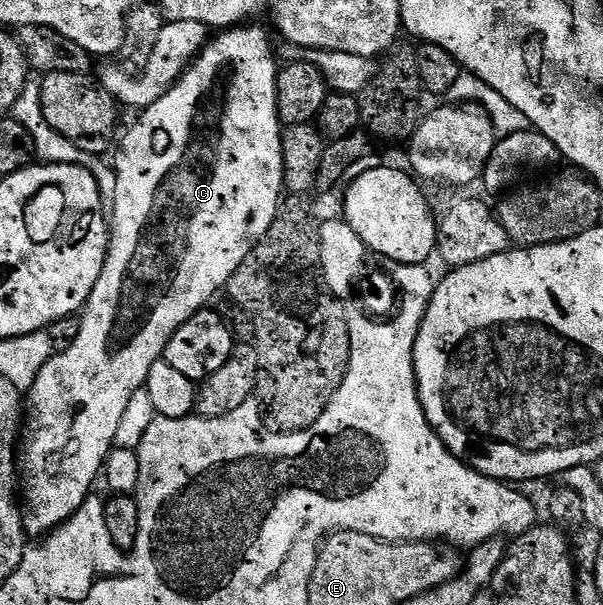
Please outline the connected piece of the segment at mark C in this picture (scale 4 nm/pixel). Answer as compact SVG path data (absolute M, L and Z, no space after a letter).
M250 22L245 26L235 26L229 30L223 31L221 34L215 35L213 39L207 43L202 52L194 61L191 62L190 67L178 80L172 90L168 90L168 94L164 94L164 98L160 98L160 102L156 102L152 106L148 106L141 113L142 116L138 120L138 124L134 124L126 132L126 137L122 140L122 153L112 160L113 168L116 172L117 179L117 203L115 214L108 220L108 227L110 229L110 245L106 251L106 265L100 274L100 278L96 282L96 286L92 290L89 300L86 301L84 311L81 313L82 325L80 326L80 334L76 334L76 342L72 342L72 346L68 346L68 350L63 352L55 352L50 357L50 361L44 366L44 370L40 370L40 374L36 374L36 382L31 386L28 399L24 404L24 427L20 432L20 447L16 452L16 468L20 473L20 496L24 501L24 516L28 521L26 524L26 535L30 538L42 538L51 530L60 527L65 520L71 520L75 514L80 510L80 506L85 502L87 496L91 495L94 484L94 479L99 479L100 473L103 471L106 463L106 456L110 453L110 449L115 447L115 440L117 438L117 430L120 427L120 420L124 415L124 410L128 407L128 402L131 401L134 392L146 387L146 379L150 373L150 367L163 359L168 342L172 338L172 334L176 334L176 330L180 330L180 326L184 326L184 322L188 322L188 318L192 318L195 314L203 311L207 307L206 304L218 291L225 289L230 283L232 274L236 274L236 270L240 266L240 262L244 262L244 258L248 258L248 254L258 244L258 239L264 235L272 226L272 222L276 218L276 210L278 209L280 201L284 196L284 185L282 179L284 178L284 158L282 157L282 129L284 127L282 120L278 117L278 73L280 71L280 64L273 60L274 48L270 45L270 36L264 29L258 25L258 22Z

